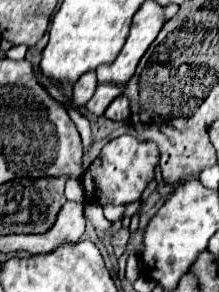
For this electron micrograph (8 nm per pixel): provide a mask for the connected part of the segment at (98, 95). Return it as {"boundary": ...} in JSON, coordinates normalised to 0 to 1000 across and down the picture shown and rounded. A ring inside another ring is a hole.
{"boundary":[[[447,288],[447,301],[438,301],[420,342],[393,356],[393,377],[402,377],[411,390],[466,397],[475,377],[493,370],[493,356],[502,356],[530,329],[548,329],[557,315],[566,315],[566,295],[548,295],[548,288]]]}

